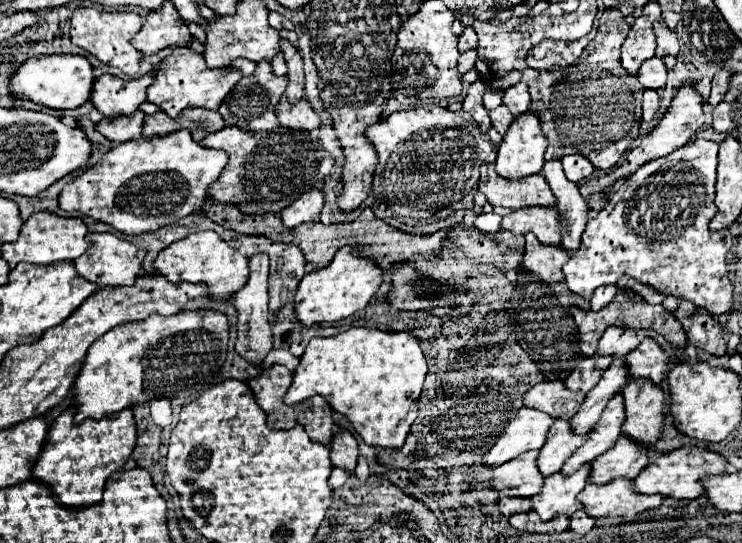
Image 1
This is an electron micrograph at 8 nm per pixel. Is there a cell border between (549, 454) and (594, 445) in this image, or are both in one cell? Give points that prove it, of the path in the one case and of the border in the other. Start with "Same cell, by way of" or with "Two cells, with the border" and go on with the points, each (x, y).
Two cells, with the border (561, 471), (563, 464), (579, 449), (579, 446), (582, 446), (585, 443), (588, 434)

